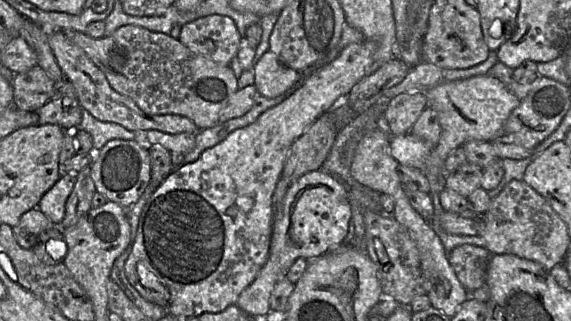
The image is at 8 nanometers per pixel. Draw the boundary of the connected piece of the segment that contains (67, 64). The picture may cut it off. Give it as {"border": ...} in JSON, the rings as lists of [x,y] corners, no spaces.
{"border":[[[44,30],[48,43],[65,79],[69,80],[76,89],[78,104],[93,117],[102,122],[119,124],[129,131],[141,134],[148,130],[158,130],[169,134],[197,134],[200,129],[185,116],[175,114],[148,115],[129,97],[115,91],[109,84],[105,74],[92,62],[86,53],[72,43],[61,30]]]}

